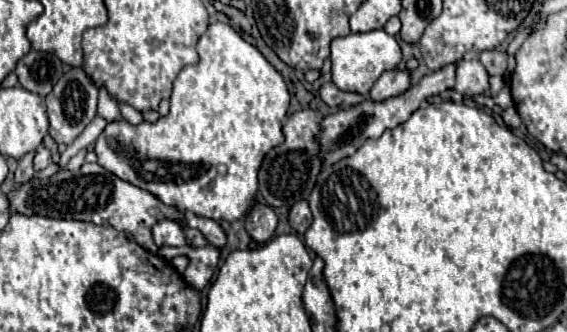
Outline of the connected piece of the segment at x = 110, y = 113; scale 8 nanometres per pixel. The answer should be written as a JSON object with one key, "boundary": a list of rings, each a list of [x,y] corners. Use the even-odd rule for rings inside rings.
{"boundary":[[[99,87],[99,111],[97,113],[101,117],[105,117],[107,121],[113,121],[113,117],[121,117],[117,103],[109,97],[109,93],[107,93],[105,87]]]}

